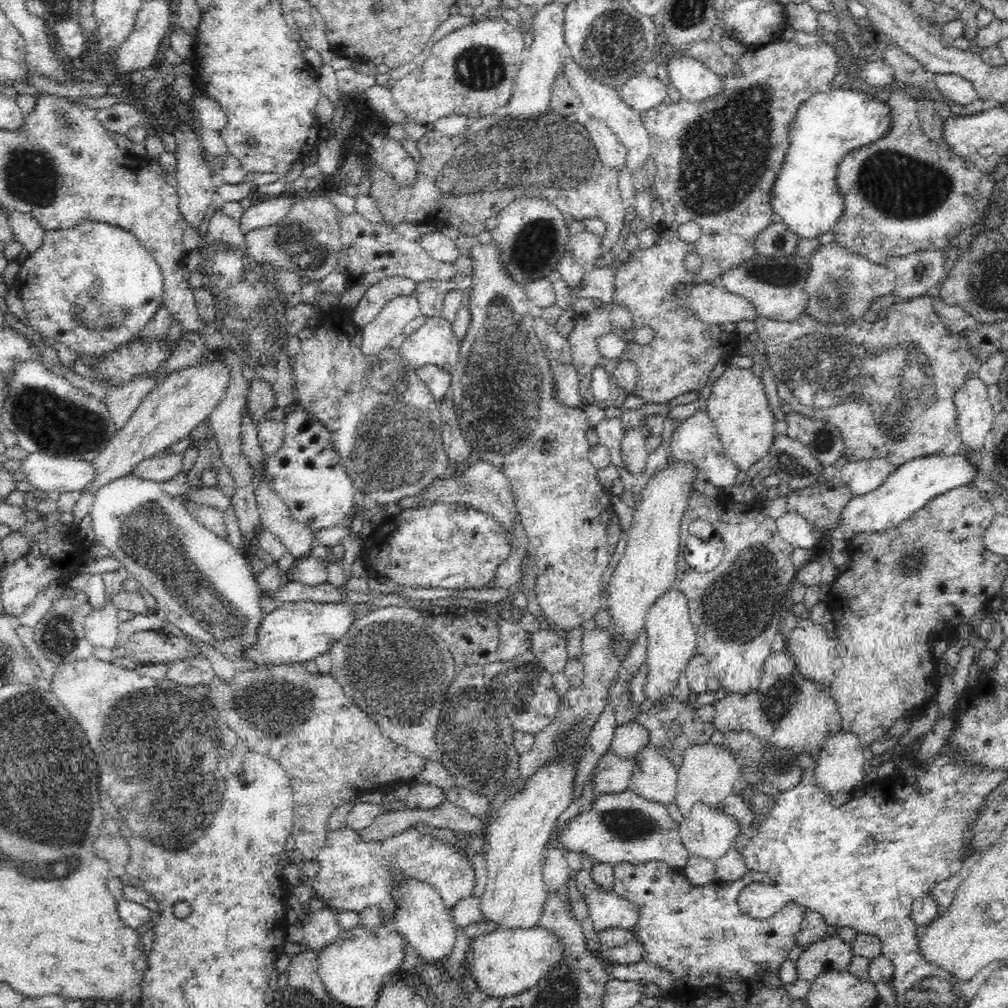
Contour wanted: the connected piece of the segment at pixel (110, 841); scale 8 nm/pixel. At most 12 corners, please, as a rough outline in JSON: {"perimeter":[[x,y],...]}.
{"perimeter":[[120,835],[94,839],[99,858],[109,863],[109,879],[124,876],[130,845]]}

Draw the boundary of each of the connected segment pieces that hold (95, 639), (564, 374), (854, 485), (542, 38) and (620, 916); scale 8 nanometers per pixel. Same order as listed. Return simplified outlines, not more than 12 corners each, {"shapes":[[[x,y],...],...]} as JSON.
{"shapes":[[[109,600],[85,618],[85,637],[96,648],[114,648],[119,608]],[[549,360],[562,406],[582,407],[579,375],[570,364]],[[883,458],[848,461],[836,475],[854,496],[896,469]],[[565,7],[533,14],[530,58],[515,78],[509,117],[548,110],[567,54]],[[598,887],[586,896],[596,932],[630,929],[638,905]]]}

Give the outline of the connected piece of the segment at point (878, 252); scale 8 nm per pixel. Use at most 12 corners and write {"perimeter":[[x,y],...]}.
{"perimeter":[[912,91],[838,164],[837,245],[875,264],[940,250],[990,205]]}

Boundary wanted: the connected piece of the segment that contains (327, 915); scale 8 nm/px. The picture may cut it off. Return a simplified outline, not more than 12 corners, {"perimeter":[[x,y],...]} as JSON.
{"perimeter":[[323,906],[286,937],[319,955],[339,937],[336,911]]}

